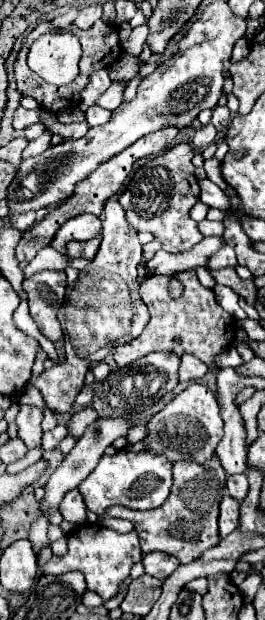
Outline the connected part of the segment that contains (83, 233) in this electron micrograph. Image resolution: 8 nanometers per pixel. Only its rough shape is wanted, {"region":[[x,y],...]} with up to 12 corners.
{"region":[[92,213],[68,219],[50,245],[66,255],[70,241],[88,241],[100,233],[100,219]]}

